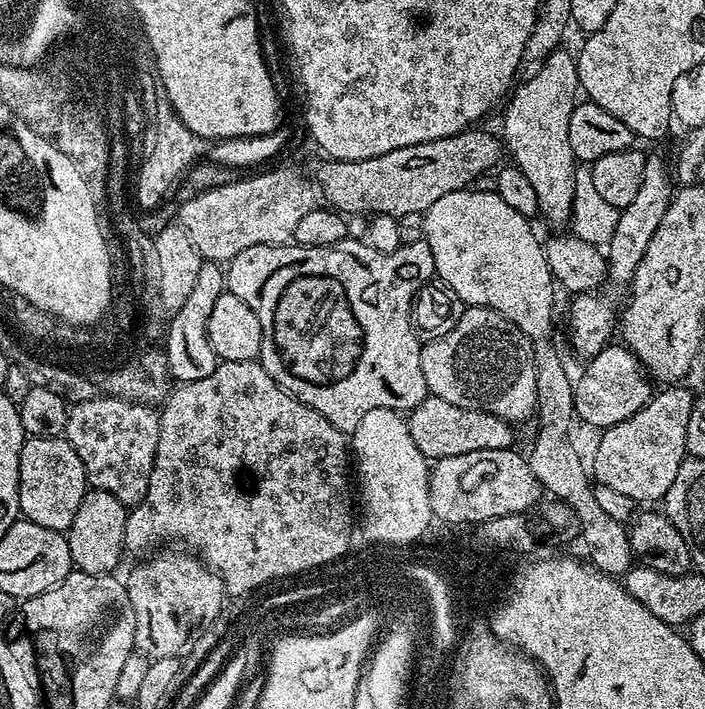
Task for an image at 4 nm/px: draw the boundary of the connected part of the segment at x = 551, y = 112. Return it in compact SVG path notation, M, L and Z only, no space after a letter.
M564 51L551 52L529 80L521 79L515 85L512 101L510 96L503 105L502 143L510 160L512 156L511 163L520 168L534 185L538 194L539 215L545 216L552 224L567 225L572 218L578 167L574 150L570 150L570 114L577 103L576 92L578 96L581 86L573 53Z

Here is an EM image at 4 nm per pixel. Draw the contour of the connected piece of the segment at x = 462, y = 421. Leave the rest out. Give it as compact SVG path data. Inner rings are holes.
M428 395L423 402L406 416L410 438L414 438L414 446L422 450L429 462L442 458L454 458L458 454L470 454L470 450L502 450L513 447L513 425L494 414L486 414L482 410L470 410L462 406L454 406L454 402L445 402L442 398Z

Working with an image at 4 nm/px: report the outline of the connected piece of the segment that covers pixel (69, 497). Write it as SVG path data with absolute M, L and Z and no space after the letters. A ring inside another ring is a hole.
M29 436L25 439L18 458L18 498L23 519L38 522L38 526L46 526L46 530L67 533L88 491L90 485L82 458L78 458L68 440L63 436Z

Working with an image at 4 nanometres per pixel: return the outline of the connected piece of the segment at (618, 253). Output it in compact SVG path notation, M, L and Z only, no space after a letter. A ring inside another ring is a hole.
M649 155L646 159L646 170L642 178L642 186L630 206L620 209L618 227L614 229L614 238L606 246L608 274L606 281L599 288L582 292L571 297L572 305L568 308L568 340L572 348L583 358L597 356L603 348L608 347L618 324L618 300L614 290L627 289L634 278L634 270L638 270L638 262L642 262L642 254L646 254L646 246L650 246L650 238L654 238L654 230L662 222L666 210L670 210L670 202L674 191L674 176L670 164L660 156Z

